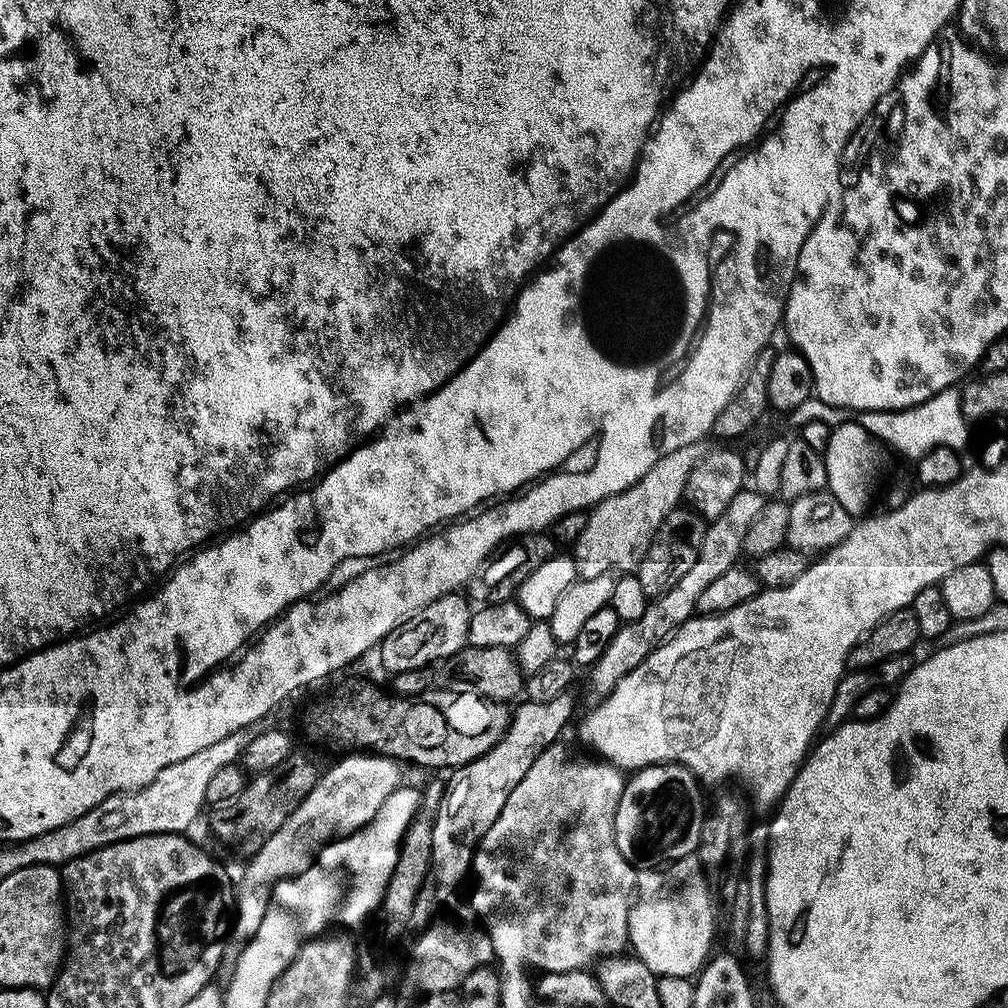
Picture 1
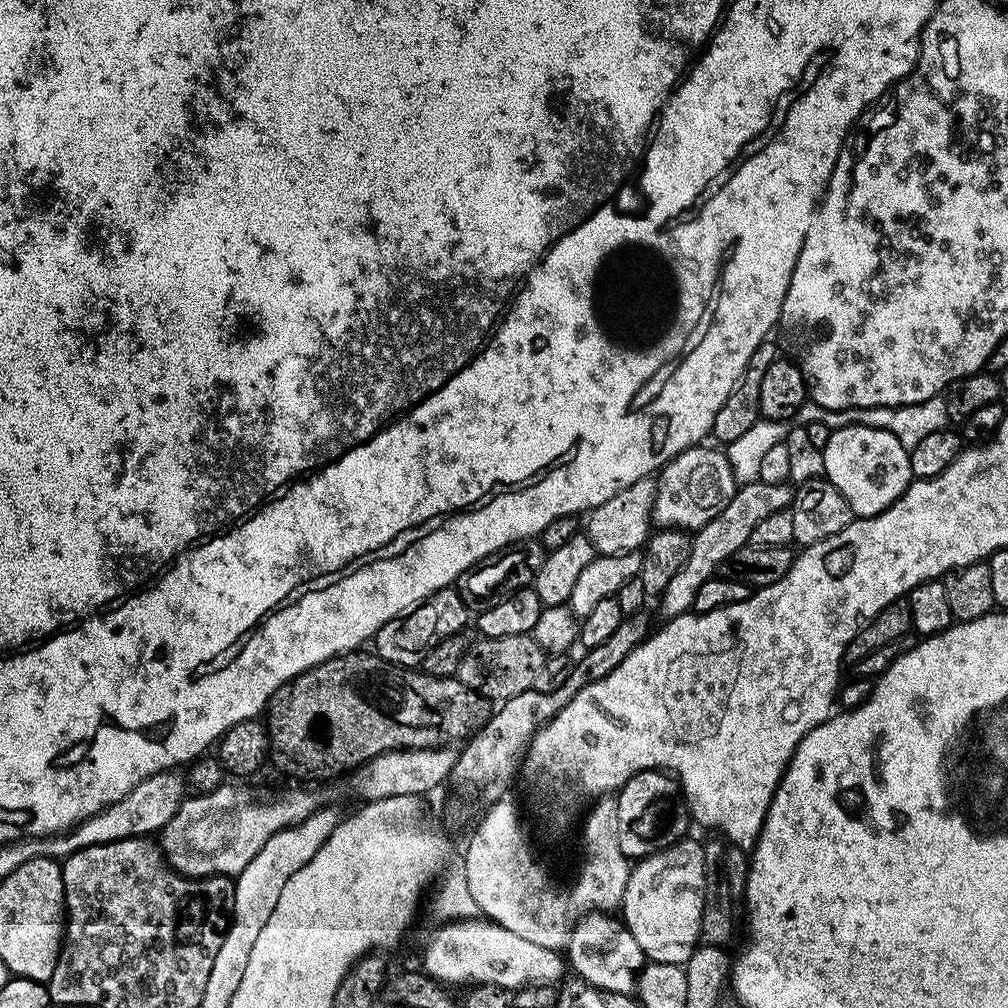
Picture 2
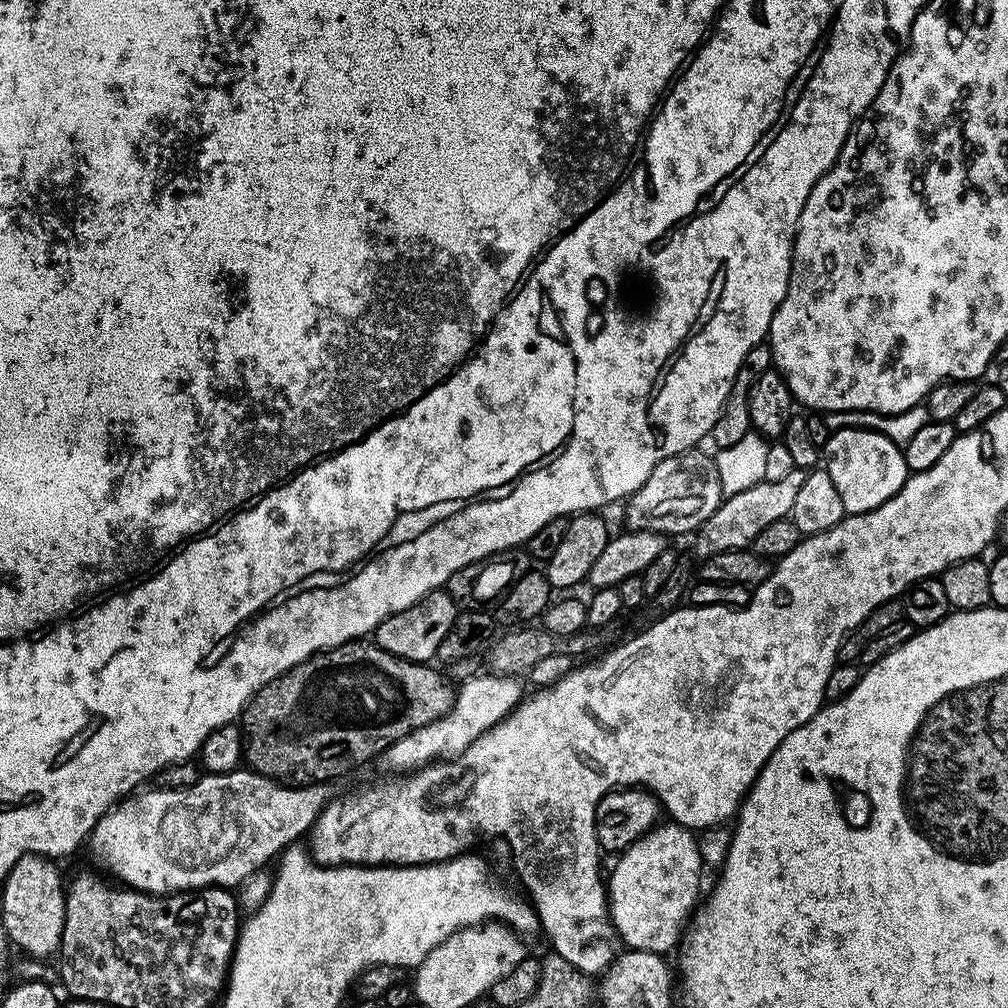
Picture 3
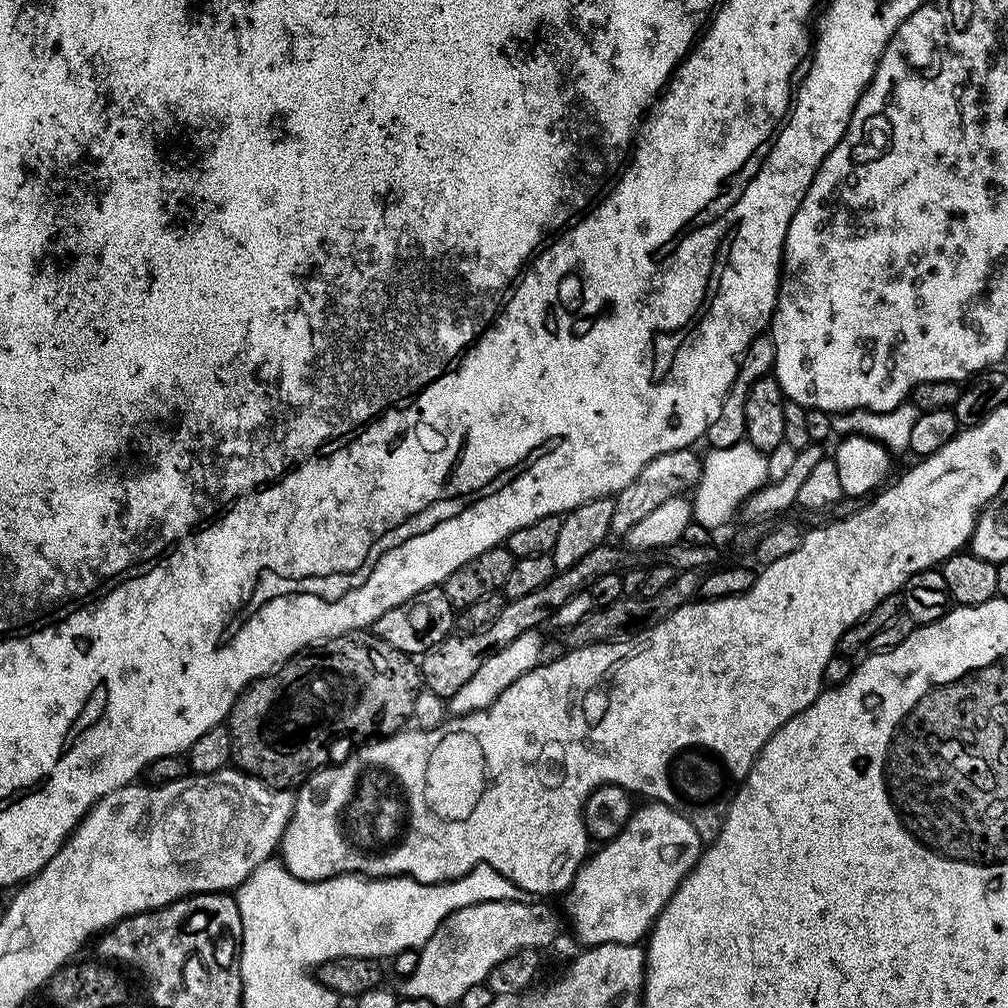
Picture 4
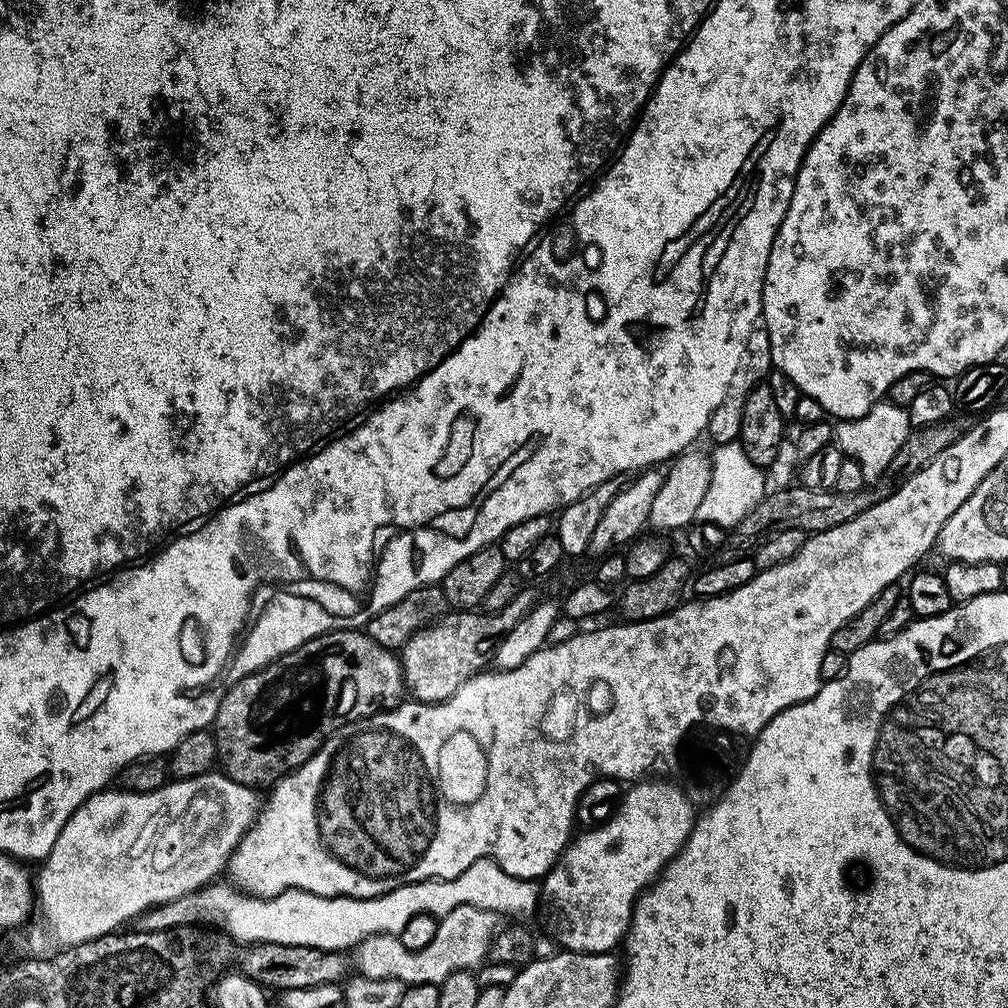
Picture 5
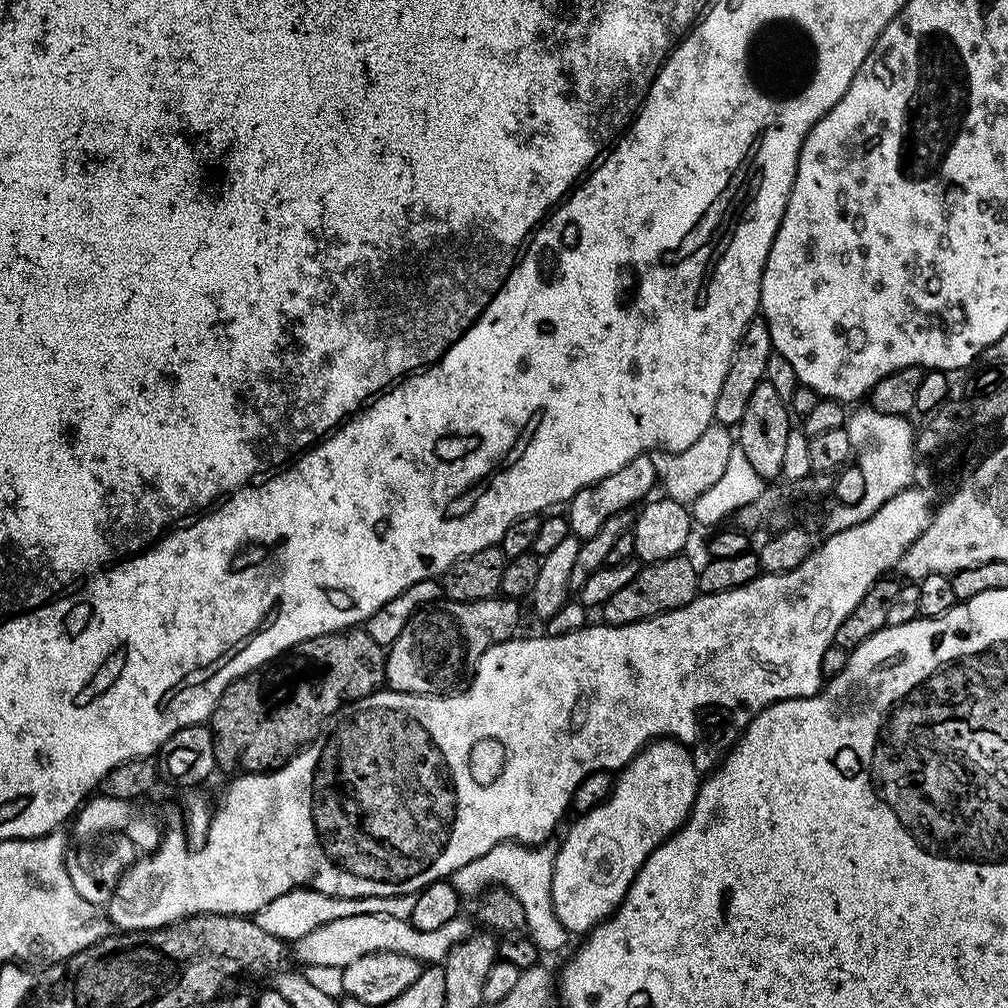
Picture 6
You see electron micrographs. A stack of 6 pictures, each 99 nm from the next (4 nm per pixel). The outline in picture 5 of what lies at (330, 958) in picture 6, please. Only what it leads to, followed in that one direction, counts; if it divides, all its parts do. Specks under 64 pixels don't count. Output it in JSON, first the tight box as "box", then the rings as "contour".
{"box":[354,904,502,986],"contour":[[[473,904],[456,906],[438,920],[437,934],[420,951],[410,951],[397,935],[380,933],[368,936],[357,945],[354,954],[357,971],[368,980],[390,978],[400,980],[406,986],[414,984],[435,984],[457,971],[469,971],[486,960],[502,922],[501,915],[489,908],[476,907]]]}

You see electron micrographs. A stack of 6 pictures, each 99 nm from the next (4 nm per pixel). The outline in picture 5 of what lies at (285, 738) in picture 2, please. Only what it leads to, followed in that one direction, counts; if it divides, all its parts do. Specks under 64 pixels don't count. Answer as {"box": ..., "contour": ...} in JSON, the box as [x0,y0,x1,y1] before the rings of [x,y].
{"box":[214,628,406,790],"contour":[[[337,628],[335,632],[323,632],[313,640],[308,640],[302,646],[290,650],[286,655],[271,660],[264,668],[249,676],[241,676],[235,682],[229,684],[227,692],[224,693],[222,702],[216,711],[214,721],[214,735],[218,746],[218,764],[224,775],[229,776],[234,782],[245,784],[247,788],[257,790],[267,789],[277,784],[282,777],[288,776],[296,768],[302,765],[328,741],[332,733],[338,731],[343,724],[349,724],[352,720],[363,720],[365,716],[372,716],[376,712],[382,712],[385,708],[396,708],[406,696],[406,685],[404,683],[404,667],[400,664],[399,655],[393,649],[383,648],[374,638],[368,636],[367,631],[353,630],[350,628]]]}

